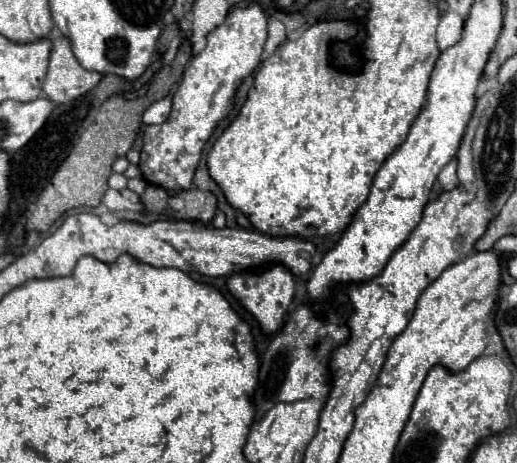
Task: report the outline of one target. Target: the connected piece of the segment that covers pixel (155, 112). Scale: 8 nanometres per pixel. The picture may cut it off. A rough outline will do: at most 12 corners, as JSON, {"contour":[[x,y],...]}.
{"contour":[[171,96],[153,102],[143,124],[161,124],[171,114]]}

